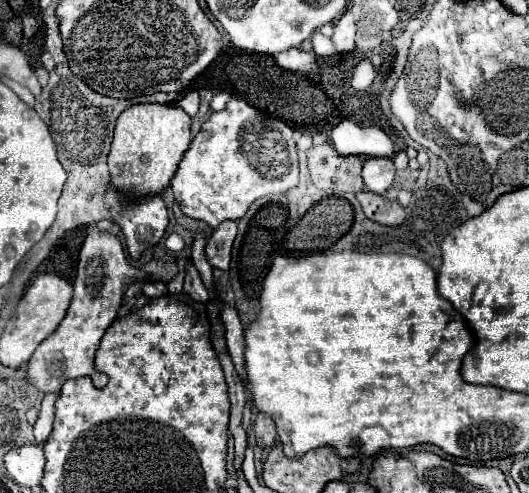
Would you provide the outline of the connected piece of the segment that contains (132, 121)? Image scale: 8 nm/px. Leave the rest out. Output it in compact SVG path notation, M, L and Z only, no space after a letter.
M139 103L127 107L117 119L109 151L111 183L133 197L161 193L175 175L189 143L191 117L181 107L169 103Z

